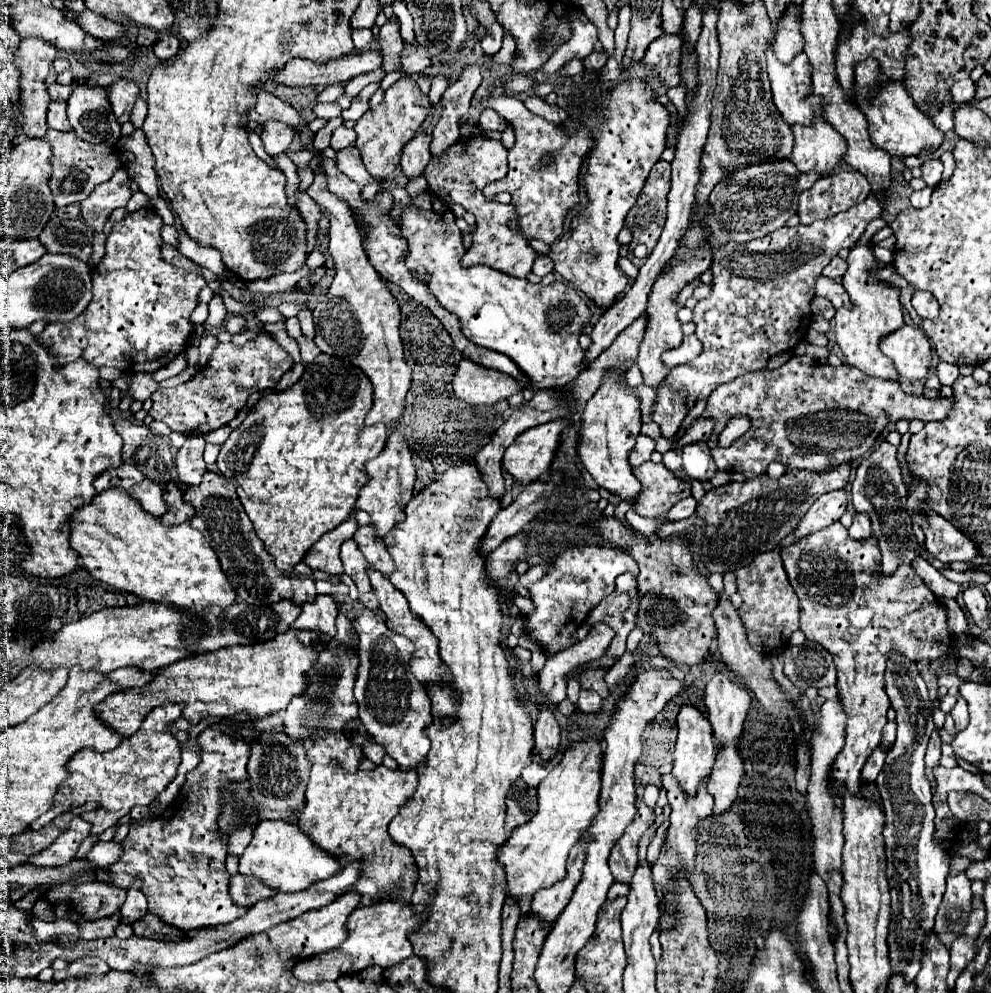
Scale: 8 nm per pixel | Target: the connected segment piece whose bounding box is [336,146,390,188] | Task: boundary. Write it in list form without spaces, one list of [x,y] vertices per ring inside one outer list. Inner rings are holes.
[[[348,146],[348,148],[338,150],[336,164],[338,164],[338,170],[344,172],[350,180],[354,180],[360,188],[364,188],[364,186],[368,186],[368,184],[374,184],[374,182],[376,182],[378,186],[382,186],[382,188],[390,186],[386,180],[376,180],[376,178],[372,178],[372,176],[366,172],[366,168],[364,168],[364,164],[362,164],[362,158],[360,158],[360,152],[358,152],[356,146]]]

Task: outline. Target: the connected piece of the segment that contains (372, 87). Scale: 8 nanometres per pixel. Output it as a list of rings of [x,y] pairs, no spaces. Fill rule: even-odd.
[[[371,83],[366,86],[352,101],[350,108],[342,111],[341,117],[348,121],[357,121],[369,109],[369,99],[380,87],[379,83]]]

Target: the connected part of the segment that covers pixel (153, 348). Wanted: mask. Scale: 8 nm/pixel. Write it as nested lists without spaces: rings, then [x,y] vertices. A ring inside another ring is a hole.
[[[146,206],[124,220],[116,222],[110,236],[106,238],[106,256],[92,268],[92,300],[82,314],[70,322],[54,322],[38,334],[38,340],[50,346],[52,354],[58,354],[58,364],[74,362],[76,358],[86,358],[94,366],[114,366],[124,374],[134,372],[158,372],[166,368],[178,354],[186,352],[188,340],[192,338],[190,314],[198,306],[198,292],[206,286],[206,280],[198,274],[190,274],[162,260],[160,254],[160,228],[162,218],[154,208]]]

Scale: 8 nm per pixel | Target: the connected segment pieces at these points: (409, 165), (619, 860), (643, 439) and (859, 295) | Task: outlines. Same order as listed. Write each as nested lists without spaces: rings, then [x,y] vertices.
[[[418,132],[414,140],[404,144],[402,154],[400,154],[400,166],[404,174],[410,178],[410,176],[422,174],[428,160],[430,160],[430,134]]]
[[[636,800],[636,808],[638,814],[634,822],[624,830],[622,838],[612,848],[608,860],[614,880],[622,880],[624,884],[630,884],[630,876],[634,876],[634,868],[638,866],[638,842],[642,834],[654,824],[652,808],[648,808],[642,800]]]
[[[640,434],[634,450],[630,452],[630,464],[632,464],[634,468],[640,466],[640,464],[644,464],[646,460],[650,460],[650,456],[652,456],[654,450],[656,450],[656,442],[654,442],[650,436]]]
[[[868,242],[864,246],[856,244],[854,248],[850,248],[848,270],[840,278],[840,282],[846,288],[846,292],[850,294],[852,308],[840,308],[836,312],[836,318],[834,318],[836,342],[850,366],[862,370],[868,376],[896,380],[898,372],[892,366],[892,362],[880,352],[878,340],[904,326],[904,308],[900,304],[900,290],[894,286],[882,284],[882,280],[876,276],[880,266],[878,266],[872,246],[874,246],[874,242]]]

